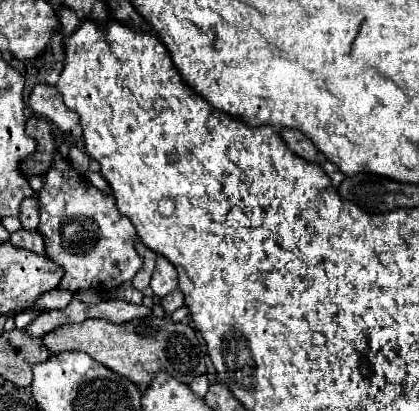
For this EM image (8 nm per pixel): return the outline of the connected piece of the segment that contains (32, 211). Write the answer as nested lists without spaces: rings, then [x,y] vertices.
[[[29,197],[29,199],[25,199],[25,203],[21,203],[19,221],[21,221],[23,229],[27,229],[27,231],[37,229],[37,225],[39,225],[39,205],[37,205],[35,197]]]

